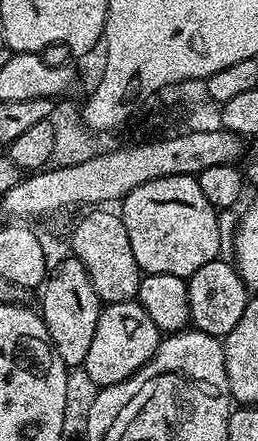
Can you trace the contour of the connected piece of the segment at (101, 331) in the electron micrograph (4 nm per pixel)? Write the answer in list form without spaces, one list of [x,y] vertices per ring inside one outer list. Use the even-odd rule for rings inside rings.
[[[111,302],[103,305],[102,315],[96,324],[96,336],[88,347],[84,371],[95,382],[95,387],[111,386],[128,380],[156,352],[160,331],[152,324],[152,316],[144,312],[139,302]]]

